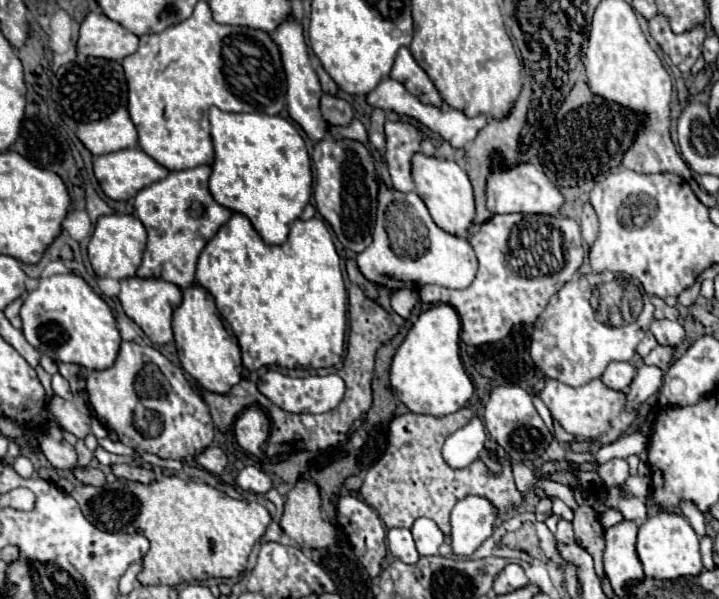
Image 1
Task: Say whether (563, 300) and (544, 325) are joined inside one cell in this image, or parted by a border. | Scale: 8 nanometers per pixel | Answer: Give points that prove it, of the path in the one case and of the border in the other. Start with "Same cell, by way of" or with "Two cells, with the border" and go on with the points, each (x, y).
Same cell, by way of (559, 315)

